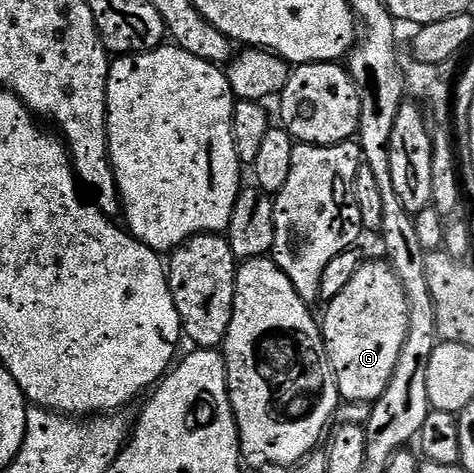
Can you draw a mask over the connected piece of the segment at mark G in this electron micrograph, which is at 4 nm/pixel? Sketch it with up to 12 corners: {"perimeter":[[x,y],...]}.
{"perimeter":[[364,261],[321,329],[340,399],[385,392],[409,328],[386,261]]}

